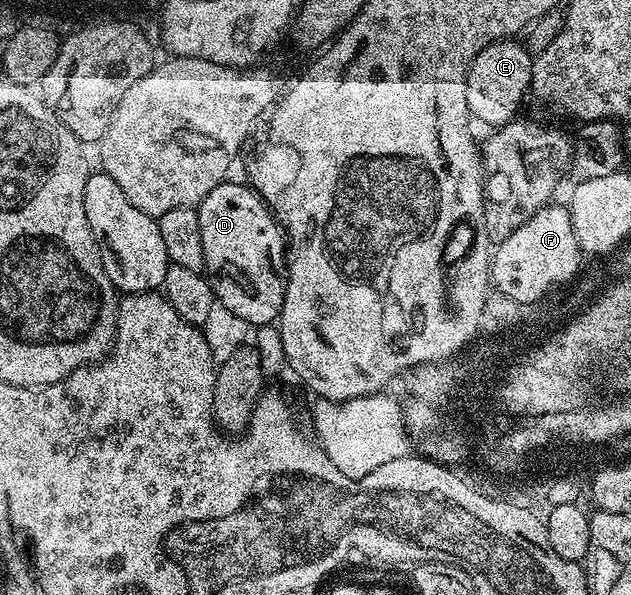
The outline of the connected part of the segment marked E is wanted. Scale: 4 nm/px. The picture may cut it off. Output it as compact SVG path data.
M509 37L499 39L497 43L486 45L468 70L466 81L466 105L468 114L477 124L485 123L488 129L503 127L521 114L520 106L524 103L524 95L529 94L532 85L533 52L523 42Z

